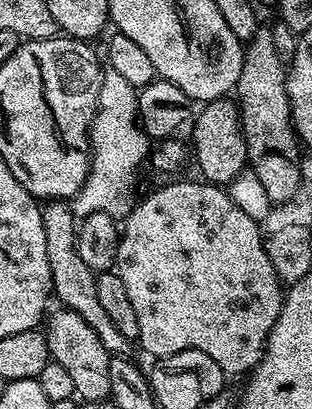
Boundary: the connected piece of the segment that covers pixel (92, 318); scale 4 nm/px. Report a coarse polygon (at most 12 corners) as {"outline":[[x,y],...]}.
{"outline":[[64,200],[42,207],[52,295],[83,318],[110,354],[131,342],[99,303],[95,273],[77,253]]}

